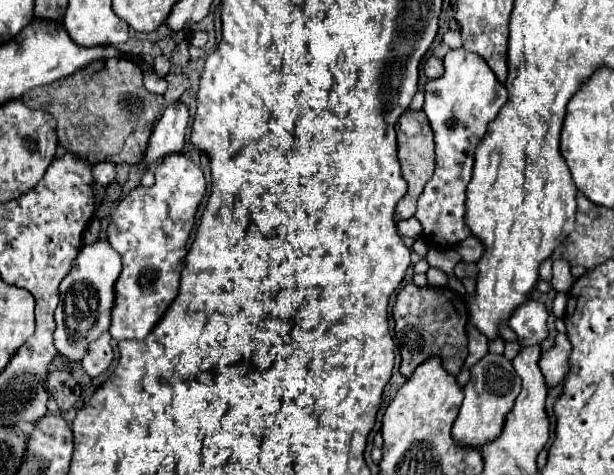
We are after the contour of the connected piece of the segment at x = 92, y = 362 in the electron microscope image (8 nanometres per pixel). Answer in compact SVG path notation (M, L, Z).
M104 332L98 340L90 342L88 352L86 352L86 356L82 358L82 366L84 366L86 374L88 374L90 378L94 378L94 376L102 374L102 372L110 366L112 356L114 356L114 354L112 354L112 346L110 346L110 334Z

